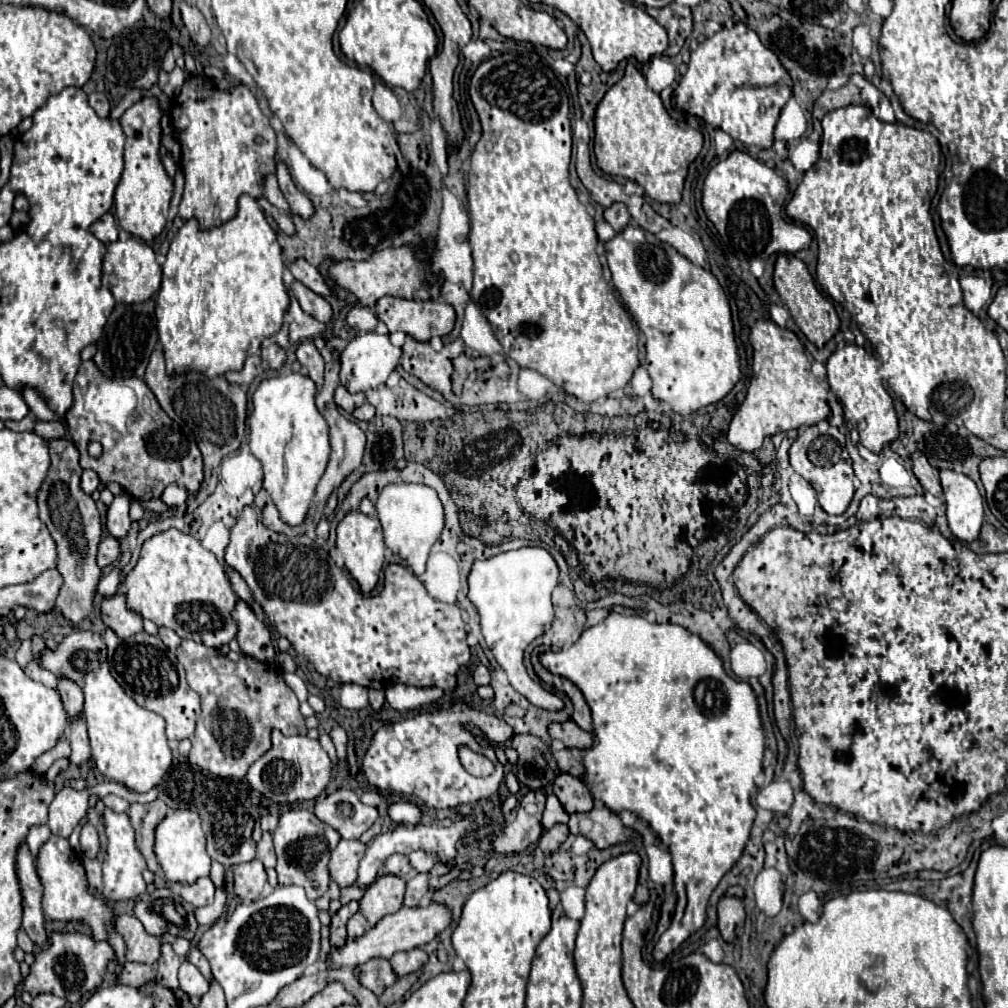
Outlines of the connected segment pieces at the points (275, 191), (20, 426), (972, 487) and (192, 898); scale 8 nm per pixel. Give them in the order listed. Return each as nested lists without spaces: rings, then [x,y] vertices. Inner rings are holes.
[[[269,173],[269,175],[265,177],[265,197],[267,197],[267,201],[269,201],[271,205],[275,205],[277,209],[283,209],[285,213],[289,213],[289,205],[287,205],[287,201],[285,201],[285,197],[283,197],[279,185],[277,185],[277,177],[275,177],[273,173]]]
[[[29,413],[21,421],[5,421],[5,427],[11,431],[33,431],[33,421],[35,421],[35,417]]]
[[[941,471],[951,533],[961,541],[975,541],[983,525],[983,497],[977,485],[963,473]]]
[[[201,877],[199,881],[195,881],[191,885],[181,885],[179,893],[187,903],[191,903],[195,907],[203,907],[203,905],[209,905],[213,901],[215,885],[211,883],[209,877]]]

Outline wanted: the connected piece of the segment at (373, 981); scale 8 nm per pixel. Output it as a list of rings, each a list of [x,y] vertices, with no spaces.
[[[371,959],[365,965],[359,965],[355,969],[355,973],[357,973],[359,981],[367,989],[371,989],[375,995],[381,995],[383,989],[389,987],[389,985],[393,985],[395,979],[397,979],[387,959]]]

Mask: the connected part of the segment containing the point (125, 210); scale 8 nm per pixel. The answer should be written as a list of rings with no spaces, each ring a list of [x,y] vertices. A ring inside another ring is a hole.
[[[143,97],[141,101],[133,103],[119,119],[125,133],[125,169],[115,189],[115,215],[127,233],[143,241],[149,241],[163,231],[167,223],[169,203],[173,197],[173,177],[167,175],[159,159],[159,117],[161,109],[157,101],[151,97]]]

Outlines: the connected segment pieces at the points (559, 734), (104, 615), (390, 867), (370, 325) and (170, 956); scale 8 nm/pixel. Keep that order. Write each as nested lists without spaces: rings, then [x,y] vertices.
[[[567,719],[563,723],[551,723],[549,735],[553,739],[559,739],[569,749],[585,749],[593,743],[593,735],[589,731],[583,731],[573,719]]]
[[[125,595],[101,599],[101,619],[119,637],[129,637],[143,631],[143,619],[125,607]]]
[[[395,853],[395,855],[391,855],[385,861],[385,871],[387,873],[393,873],[393,875],[399,875],[399,877],[409,877],[413,869],[411,869],[411,863],[409,863],[409,857],[407,855]]]
[[[357,305],[357,307],[351,307],[349,313],[347,313],[347,325],[359,333],[365,333],[365,331],[375,331],[377,327],[377,317],[373,313],[371,307],[363,307],[363,305]]]
[[[163,943],[161,945],[161,957],[157,961],[157,981],[167,989],[177,991],[177,987],[179,987],[177,969],[179,969],[179,965],[181,965],[181,959],[173,951],[171,943]]]

